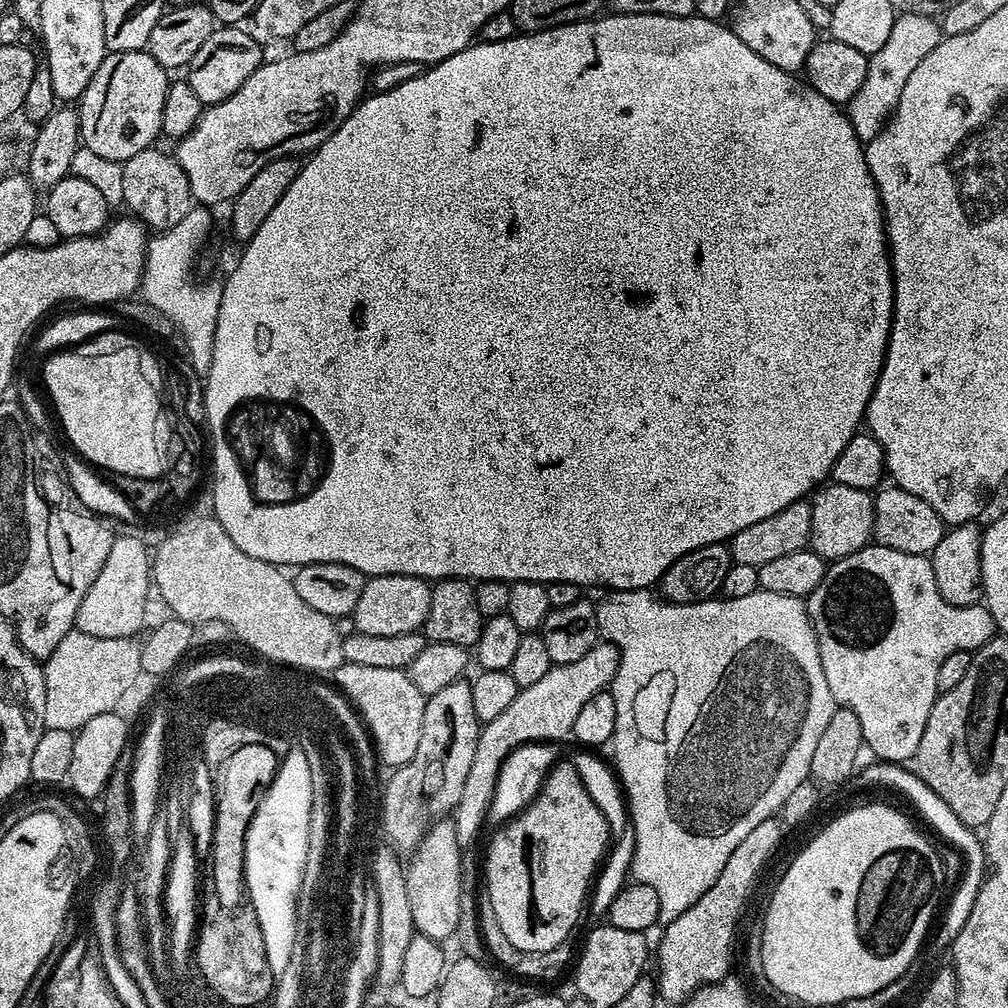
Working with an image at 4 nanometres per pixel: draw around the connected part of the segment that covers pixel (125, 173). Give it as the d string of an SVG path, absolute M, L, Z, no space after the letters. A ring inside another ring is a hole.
M154 146L147 148L144 151L139 151L138 154L134 154L133 158L123 161L120 174L120 188L127 206L133 211L131 213L149 229L154 228L152 229L153 231L161 232L176 226L193 208L194 201L189 179L186 178L186 172L182 170L173 155L169 153L166 155L158 149Z

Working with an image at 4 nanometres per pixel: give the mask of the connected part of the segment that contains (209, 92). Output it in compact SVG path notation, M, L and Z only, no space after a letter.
M220 26L205 44L198 49L198 54L186 66L186 79L190 90L198 94L198 98L206 106L211 106L230 98L258 70L265 59L265 49L255 41L248 30L240 26Z

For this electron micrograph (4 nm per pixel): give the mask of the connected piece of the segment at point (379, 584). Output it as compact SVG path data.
M373 576L365 579L364 589L350 617L351 627L362 634L406 634L423 629L430 614L432 584L417 576Z

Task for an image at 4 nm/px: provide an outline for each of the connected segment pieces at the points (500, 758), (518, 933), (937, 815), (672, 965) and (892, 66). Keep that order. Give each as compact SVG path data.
M597 642L578 661L566 665L553 664L540 681L534 682L534 686L519 689L514 702L510 702L498 718L481 727L474 762L470 765L470 774L466 774L466 786L462 786L462 798L458 798L450 813L461 846L474 843L480 827L485 826L499 768L507 756L522 744L560 742L563 736L571 737L574 718L578 718L586 698L594 698L594 694L605 691L618 674L619 665L620 649L615 644Z
M560 758L549 769L531 804L495 832L496 837L488 844L486 895L494 906L494 914L498 914L498 926L502 926L506 938L514 942L521 954L551 950L573 935L572 927L579 922L580 911L586 908L590 885L610 844L607 820L586 792L575 763Z
M874 760L872 764L864 767L864 765L853 775L852 783L858 788L870 788L872 786L884 786L892 788L904 794L918 810L919 814L930 824L931 828L942 838L947 845L953 846L959 850L963 857L964 870L962 877L953 889L952 902L946 910L946 918L939 928L938 932L933 933L934 944L938 948L949 949L953 941L956 940L958 934L961 933L966 919L969 918L970 912L973 910L974 900L978 896L978 890L984 884L984 879L988 873L987 856L984 850L983 839L979 833L968 826L957 814L943 802L930 786L926 785L922 779L918 778L916 772L905 765L898 762L889 762Z
M776 818L754 826L754 830L750 830L750 834L742 838L742 843L735 848L734 854L730 854L726 866L722 866L722 874L718 874L718 882L714 882L714 886L710 886L710 890L706 890L706 894L702 894L702 898L698 898L698 902L690 906L690 910L686 910L678 918L663 925L664 933L660 936L660 945L657 948L655 945L654 948L654 964L656 960L654 979L661 1001L669 1000L676 1006L683 1005L684 1001L689 1000L702 986L719 983L729 975L728 967L732 964L732 939L736 936L736 923L744 912L744 903L747 902L748 895L751 894L752 887L755 886L756 879L764 868L764 863L771 858L772 851L780 844L780 830L782 831L782 824Z
M899 13L894 22L894 30L886 37L886 43L869 56L866 66L866 79L862 81L862 90L850 98L846 106L850 126L854 126L854 134L858 134L861 142L867 142L875 138L884 129L885 124L892 119L898 102L902 98L902 90L910 74L938 46L942 39L942 28L931 16L922 14Z

